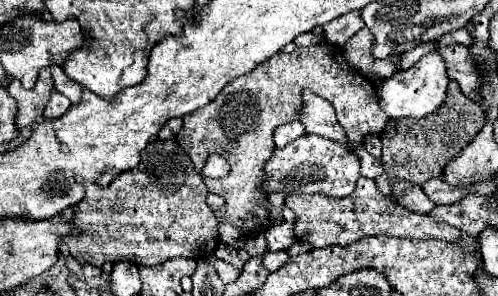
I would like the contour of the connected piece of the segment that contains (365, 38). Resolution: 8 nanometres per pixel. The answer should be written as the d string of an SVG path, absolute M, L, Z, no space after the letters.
M361 28L343 46L345 60L349 62L349 66L353 66L363 76L373 76L379 80L391 78L399 70L401 54L393 54L385 60L379 60L371 54L371 44L373 44L373 34L369 32L369 28Z

